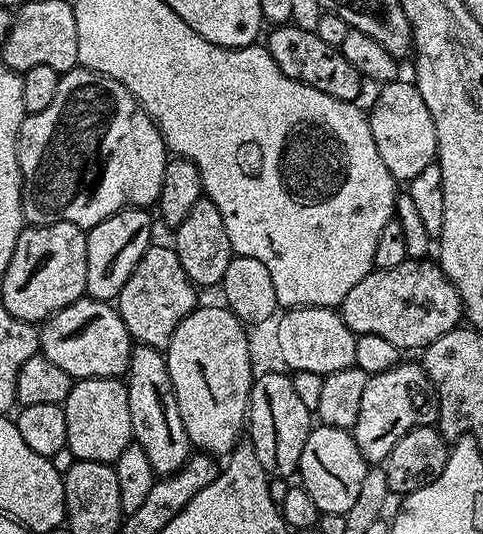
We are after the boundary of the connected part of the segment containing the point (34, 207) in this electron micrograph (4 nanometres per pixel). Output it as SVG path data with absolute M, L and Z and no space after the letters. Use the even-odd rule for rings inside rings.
M74 68L68 70L66 74L62 74L59 80L59 89L55 92L55 100L51 100L51 105L48 108L43 108L43 112L25 115L18 132L17 152L19 168L21 169L21 204L24 221L30 226L50 226L63 221L82 228L99 224L103 220L107 220L107 216L115 216L115 212L120 210L152 207L161 194L163 172L171 157L159 128L153 123L150 114L137 103L133 93L121 82L116 82L107 76L96 74L93 70L84 68Z

